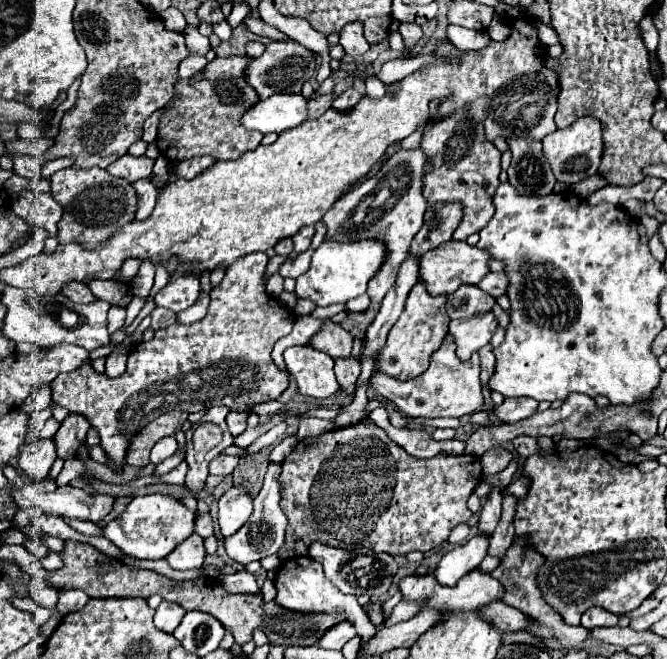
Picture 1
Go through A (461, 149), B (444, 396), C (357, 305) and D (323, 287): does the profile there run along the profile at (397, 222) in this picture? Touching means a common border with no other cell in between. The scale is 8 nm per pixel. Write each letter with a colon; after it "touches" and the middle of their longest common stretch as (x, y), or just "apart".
A: touches (424, 175)
B: apart
C: touches (369, 297)
D: touches (365, 240)

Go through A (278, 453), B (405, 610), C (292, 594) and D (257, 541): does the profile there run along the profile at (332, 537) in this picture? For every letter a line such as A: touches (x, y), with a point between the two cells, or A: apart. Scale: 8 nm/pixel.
A: touches (288, 453)
B: apart
C: touches (290, 557)
D: touches (281, 506)

